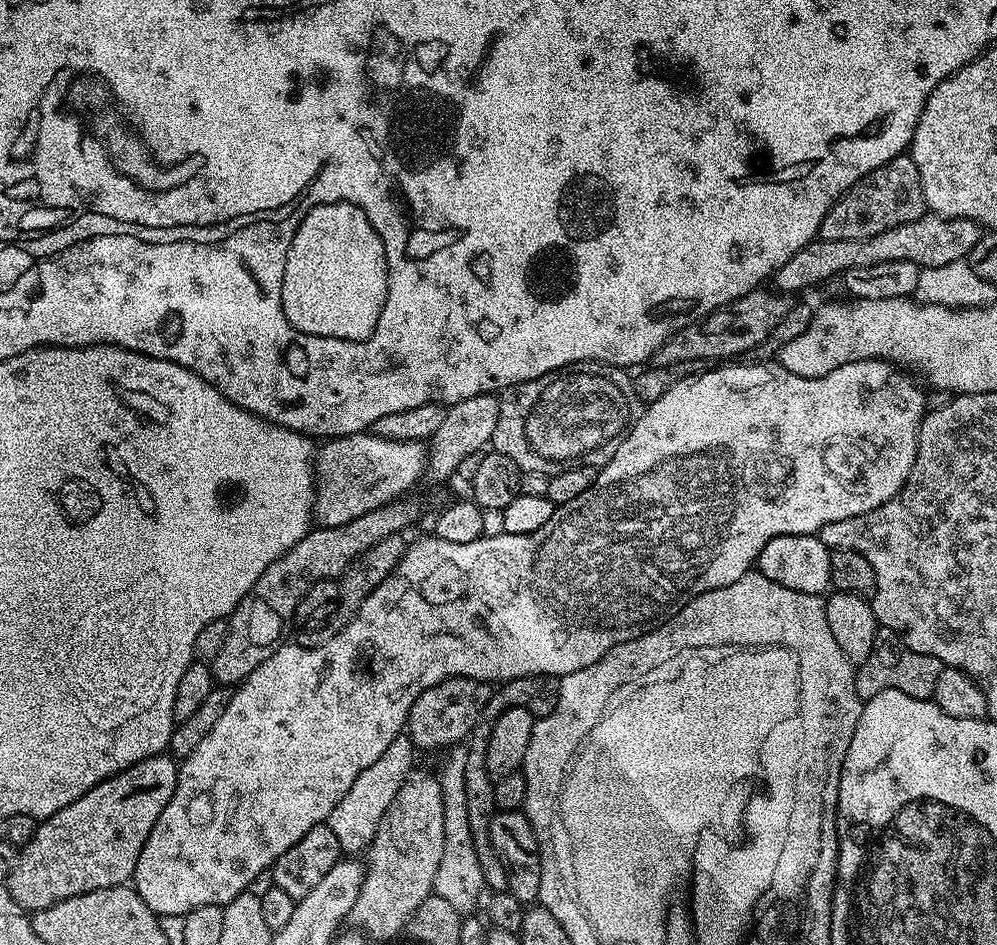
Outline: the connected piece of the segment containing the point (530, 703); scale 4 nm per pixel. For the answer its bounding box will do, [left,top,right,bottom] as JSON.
[466,676,560,892]

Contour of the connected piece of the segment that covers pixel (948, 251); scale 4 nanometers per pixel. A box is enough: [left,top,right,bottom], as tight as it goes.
[774,214,981,294]

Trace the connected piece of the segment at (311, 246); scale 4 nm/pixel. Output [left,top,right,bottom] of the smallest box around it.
[282,201,388,340]

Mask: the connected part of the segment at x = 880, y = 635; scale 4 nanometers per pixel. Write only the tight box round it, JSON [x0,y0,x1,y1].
[854,631,946,702]

